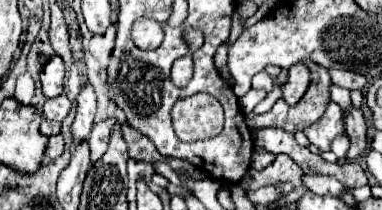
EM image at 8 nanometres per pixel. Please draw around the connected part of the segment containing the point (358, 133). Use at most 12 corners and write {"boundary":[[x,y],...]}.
{"boundary":[[362,110],[344,112],[344,128],[350,136],[348,160],[366,152],[366,122]]}

